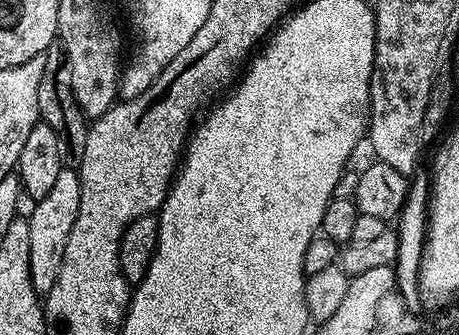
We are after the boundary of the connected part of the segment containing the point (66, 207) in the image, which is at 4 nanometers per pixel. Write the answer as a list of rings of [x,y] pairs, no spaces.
[[[63,167],[51,186],[51,191],[37,202],[35,211],[28,217],[29,223],[29,270],[31,283],[39,295],[47,294],[59,279],[59,267],[63,267],[63,251],[67,251],[67,238],[79,215],[81,175],[76,168]]]

